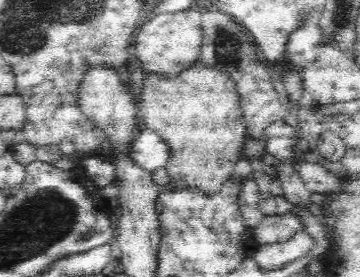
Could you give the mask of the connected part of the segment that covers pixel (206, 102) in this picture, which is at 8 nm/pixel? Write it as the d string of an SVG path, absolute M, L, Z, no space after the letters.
M197 61L175 78L147 75L143 77L143 81L141 99L136 104L137 118L141 126L154 130L163 139L165 146L169 146L169 158L163 168L171 176L171 184L177 184L193 192L203 192L206 195L220 192L231 178L234 164L239 162L243 144L248 136L241 116L239 93L233 80L229 78L229 75L211 67L205 67L205 64Z

